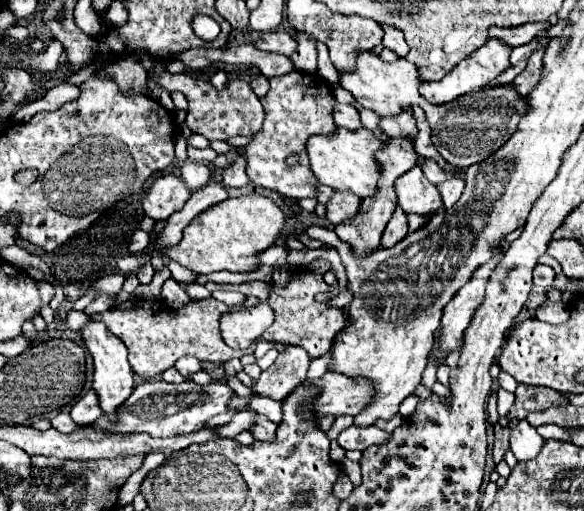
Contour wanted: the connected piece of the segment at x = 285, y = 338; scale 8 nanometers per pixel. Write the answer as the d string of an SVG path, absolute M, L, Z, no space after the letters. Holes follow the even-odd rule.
M304 267L294 269L290 283L286 287L276 287L272 285L272 291L268 295L268 303L274 311L274 323L264 331L264 341L276 341L282 345L300 345L302 349L308 351L310 359L322 357L324 353L330 351L334 337L348 327L350 319L348 315L338 309L332 307L330 301L324 301L322 305L314 299L318 293L328 293L330 287L324 283L320 273L312 273ZM312 311L312 313L310 313Z

